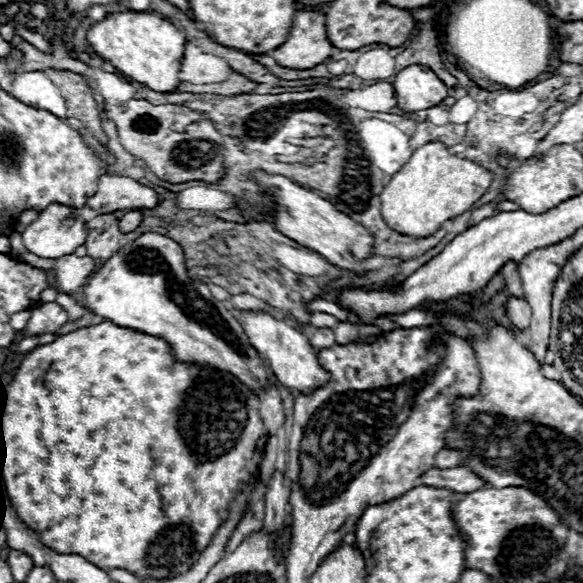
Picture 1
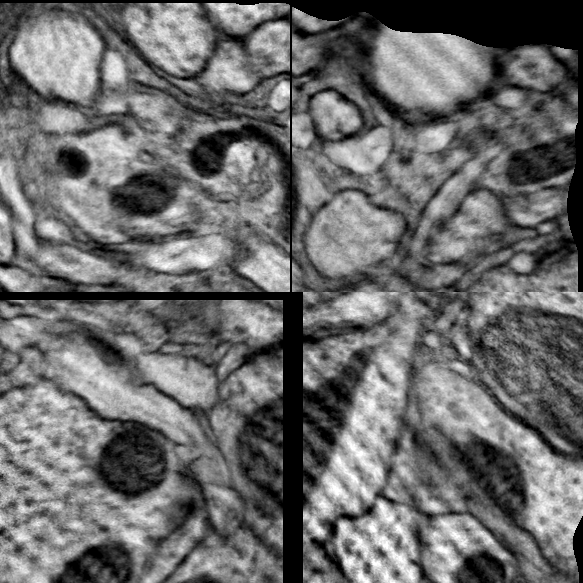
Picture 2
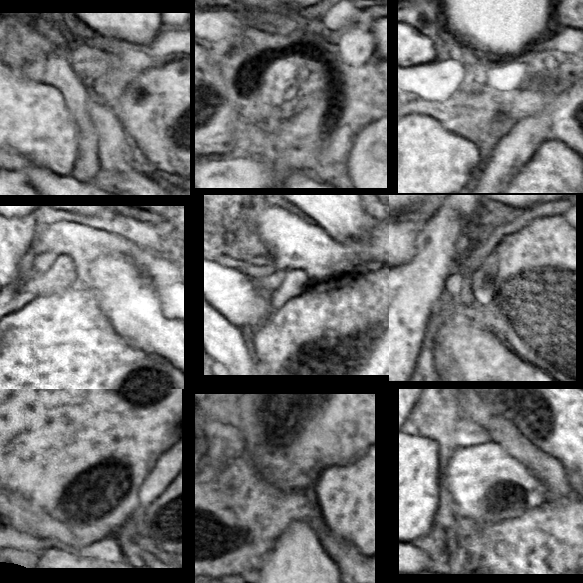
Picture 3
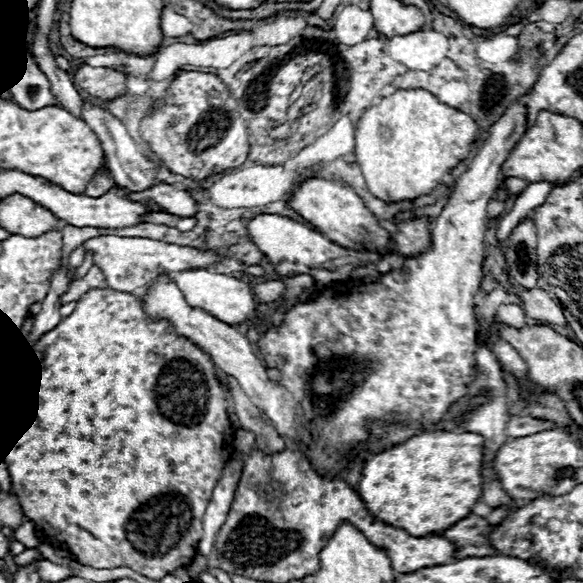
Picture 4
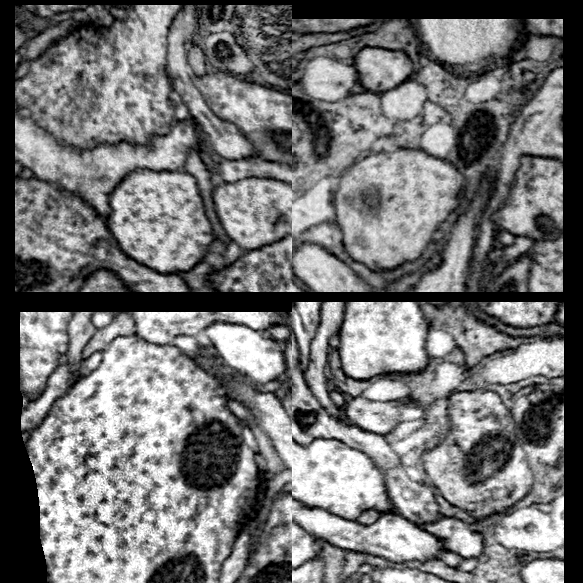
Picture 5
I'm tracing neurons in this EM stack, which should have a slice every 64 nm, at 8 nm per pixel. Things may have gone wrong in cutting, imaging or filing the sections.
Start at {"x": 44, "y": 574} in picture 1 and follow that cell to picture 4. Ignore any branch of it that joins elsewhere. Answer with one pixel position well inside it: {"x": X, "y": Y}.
{"x": 26, "y": 580}

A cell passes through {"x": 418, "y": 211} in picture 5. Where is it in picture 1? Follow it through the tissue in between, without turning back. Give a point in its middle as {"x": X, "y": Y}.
{"x": 431, "y": 188}

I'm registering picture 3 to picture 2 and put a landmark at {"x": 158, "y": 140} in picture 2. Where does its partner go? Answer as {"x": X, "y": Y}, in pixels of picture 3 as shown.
{"x": 210, "y": 57}

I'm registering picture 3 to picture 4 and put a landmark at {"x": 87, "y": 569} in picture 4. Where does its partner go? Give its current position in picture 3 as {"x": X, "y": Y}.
{"x": 14, "y": 539}

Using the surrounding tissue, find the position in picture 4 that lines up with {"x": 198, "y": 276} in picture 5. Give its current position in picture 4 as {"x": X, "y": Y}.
{"x": 457, "y": 532}

